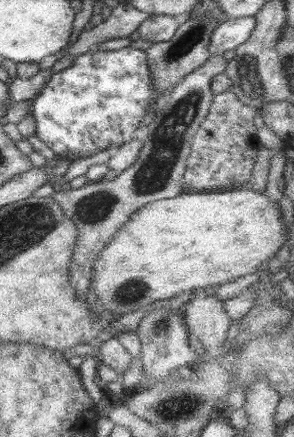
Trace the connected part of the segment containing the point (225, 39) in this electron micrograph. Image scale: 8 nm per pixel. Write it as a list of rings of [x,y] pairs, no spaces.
[[[254,16],[223,19],[211,35],[211,43],[207,47],[209,53],[222,56],[225,51],[234,50],[249,38],[255,26]]]

